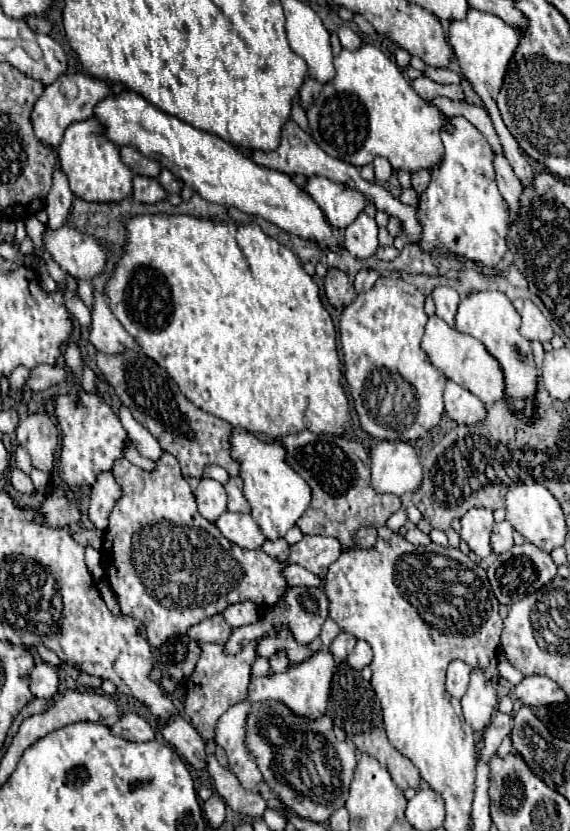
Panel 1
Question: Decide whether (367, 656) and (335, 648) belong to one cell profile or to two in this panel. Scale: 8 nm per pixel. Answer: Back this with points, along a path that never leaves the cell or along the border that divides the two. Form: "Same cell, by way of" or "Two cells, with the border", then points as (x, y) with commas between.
Two cells, with the border (346, 661), (347, 656), (355, 649), (358, 639)

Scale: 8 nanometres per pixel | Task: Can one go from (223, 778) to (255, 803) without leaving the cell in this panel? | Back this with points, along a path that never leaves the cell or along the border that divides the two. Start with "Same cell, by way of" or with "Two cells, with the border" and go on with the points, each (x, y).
Same cell, by way of (240, 794)

